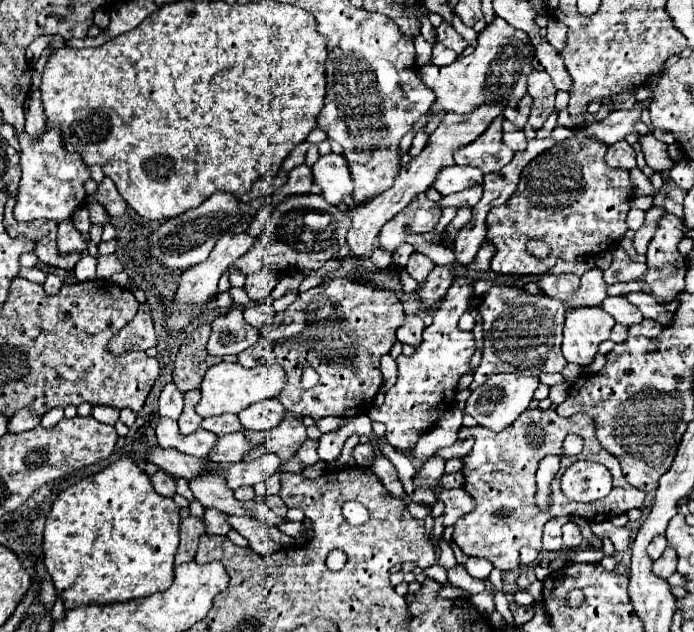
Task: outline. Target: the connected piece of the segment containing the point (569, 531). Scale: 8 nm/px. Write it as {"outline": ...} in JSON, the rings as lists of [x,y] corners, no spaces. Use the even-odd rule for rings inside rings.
{"outline":[[[574,522],[564,524],[562,532],[564,532],[564,546],[566,546],[566,548],[578,548],[578,546],[580,546],[582,534],[580,534],[580,528],[578,528]]]}

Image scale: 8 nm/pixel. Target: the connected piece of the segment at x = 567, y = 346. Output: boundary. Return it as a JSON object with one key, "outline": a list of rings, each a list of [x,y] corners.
{"outline":[[[600,306],[570,308],[562,340],[564,358],[580,366],[590,364],[598,352],[598,344],[610,338],[614,324],[614,318]]]}

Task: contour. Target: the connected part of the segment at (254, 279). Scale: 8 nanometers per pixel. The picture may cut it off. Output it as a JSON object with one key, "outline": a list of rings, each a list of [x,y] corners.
{"outline":[[[264,268],[260,272],[254,272],[254,274],[246,276],[244,290],[246,290],[246,294],[248,294],[248,298],[252,302],[262,302],[264,298],[270,296],[270,292],[276,286],[276,282],[278,282],[278,274],[268,270],[268,268]]]}

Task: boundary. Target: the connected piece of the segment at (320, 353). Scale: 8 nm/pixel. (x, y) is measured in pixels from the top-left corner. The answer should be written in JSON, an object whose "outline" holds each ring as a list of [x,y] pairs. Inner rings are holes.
{"outline":[[[330,278],[324,284],[310,288],[308,292],[298,294],[298,298],[284,310],[274,316],[272,322],[264,324],[260,330],[260,340],[256,346],[244,350],[238,354],[238,362],[246,368],[262,366],[262,364],[278,364],[288,374],[288,386],[284,388],[284,394],[280,394],[280,402],[284,408],[296,416],[310,416],[314,420],[320,420],[324,416],[340,416],[350,418],[356,414],[364,414],[372,408],[374,396],[378,394],[382,386],[382,374],[380,374],[380,356],[390,352],[392,344],[396,342],[396,330],[402,324],[404,310],[400,300],[390,290],[380,290],[362,282],[354,282],[348,278]],[[344,294],[356,294],[356,306],[352,308],[352,298]],[[318,310],[330,310],[330,316],[318,314]],[[306,366],[312,366],[320,380],[312,390],[300,388],[300,376]]]}

